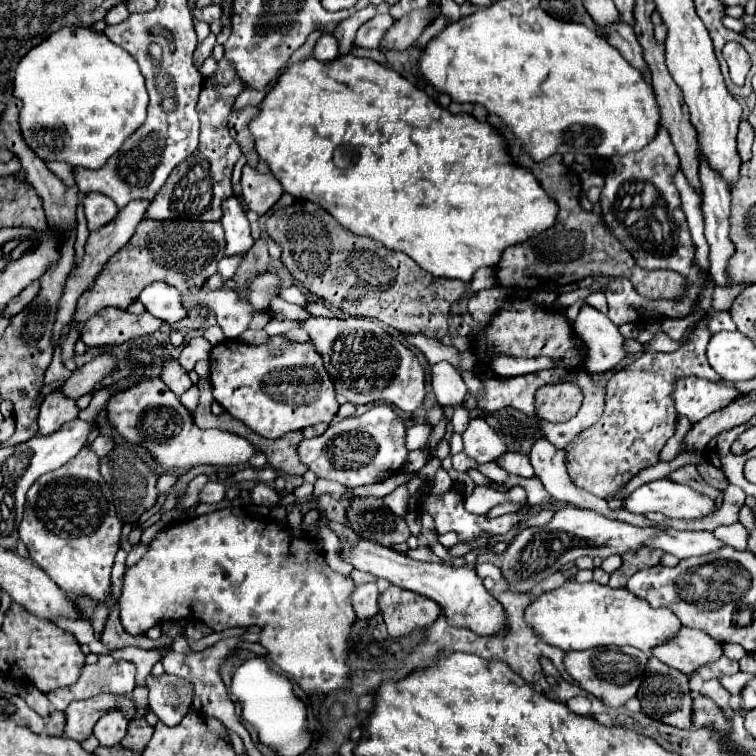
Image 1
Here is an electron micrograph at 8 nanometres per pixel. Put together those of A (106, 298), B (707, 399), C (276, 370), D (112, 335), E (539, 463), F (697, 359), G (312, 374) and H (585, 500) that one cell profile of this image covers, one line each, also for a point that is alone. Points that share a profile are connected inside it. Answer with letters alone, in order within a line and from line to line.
A
B
C G
D
E H
F

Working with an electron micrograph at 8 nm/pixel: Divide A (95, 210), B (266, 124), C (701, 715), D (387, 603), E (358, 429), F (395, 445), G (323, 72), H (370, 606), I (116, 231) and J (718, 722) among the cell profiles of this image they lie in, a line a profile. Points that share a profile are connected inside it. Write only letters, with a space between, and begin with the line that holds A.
A
B G
C J
D
E F
H
I

